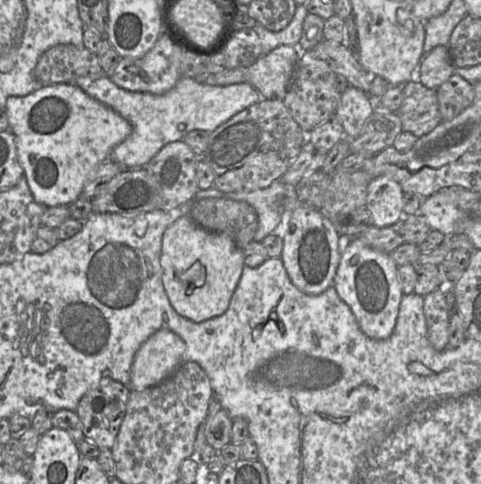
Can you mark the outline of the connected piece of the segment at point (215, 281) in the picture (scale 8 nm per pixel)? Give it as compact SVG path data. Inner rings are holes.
M188 215L178 218L164 231L160 264L171 306L179 315L196 323L227 311L245 266L243 251L228 235L202 228Z

